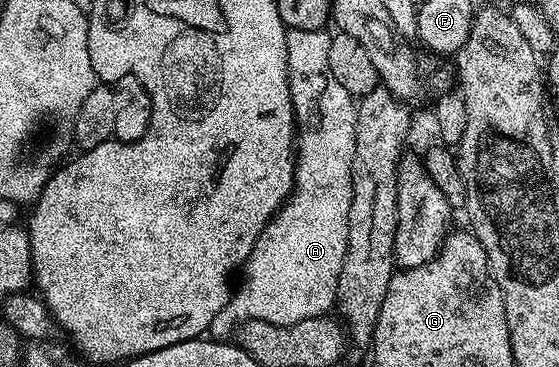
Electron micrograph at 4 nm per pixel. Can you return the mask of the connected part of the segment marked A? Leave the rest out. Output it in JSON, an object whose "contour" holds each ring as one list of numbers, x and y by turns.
{"contour":[[287,28,286,30,286,61,288,62,288,78,286,81,290,83,290,97,292,98,292,106,294,107,294,119,296,121,296,159,294,161,294,190,290,193,290,199,279,208,277,214,266,223,266,228,258,236,256,246,252,250,250,257,246,259,244,271,241,273,242,281,237,281,236,287,233,289,230,301,222,307,220,314,216,314,216,318,210,323,209,331,211,333,218,332,221,328,226,328,229,324,237,325,244,320,263,320,264,322,272,322,273,324,295,324,301,320,308,318,316,318,317,316,325,316,335,307,338,299,338,275,342,269,342,263,346,257,346,247,348,246,348,214,352,210,352,194,354,193,354,183,352,182,352,158,356,154,356,126,358,125,358,110,356,107,355,97,348,94,348,90,344,90,344,86,340,86,340,82,336,82,336,74,332,74,332,66,328,66,328,50,330,49,331,33,326,30,296,30,295,28]]}

